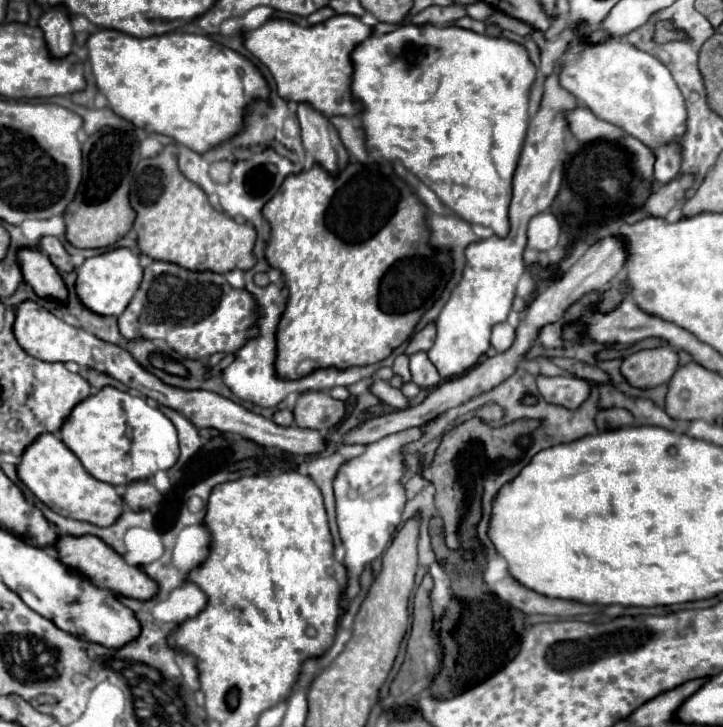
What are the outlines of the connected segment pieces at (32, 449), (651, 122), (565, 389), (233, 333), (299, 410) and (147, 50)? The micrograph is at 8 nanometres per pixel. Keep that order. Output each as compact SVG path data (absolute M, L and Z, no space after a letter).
M54 433L40 435L22 455L18 465L18 477L24 481L24 485L52 511L86 521L98 527L112 525L124 511L124 501L118 495L116 487L104 481L94 479L80 463L80 459L64 445L62 439L58 439Z
M610 37L600 45L584 45L582 41L570 45L560 61L560 67L562 67L560 69L562 87L568 89L578 99L580 105L588 107L602 121L622 127L628 135L636 137L652 151L652 155L656 157L654 163L656 181L668 183L678 175L682 163L682 137L686 135L686 105L672 75L668 73L668 69L664 69L664 63L660 63L650 53L632 47L630 43L626 43L626 39L612 41Z
M536 377L540 397L566 409L580 407L590 395L590 383L578 377Z
M154 261L144 269L144 279L134 299L126 307L126 311L118 317L120 333L126 339L164 339L176 353L186 359L202 359L210 357L218 351L234 353L244 347L250 339L258 337L258 303L252 299L254 295L246 289L234 289L228 285L226 277L214 271L188 271L176 263Z
M306 391L294 407L294 423L298 427L328 431L344 417L344 403L332 399L326 391Z
M96 31L88 39L88 61L100 93L108 99L110 109L148 133L168 135L196 153L206 153L224 141L236 137L244 127L246 105L252 99L268 99L270 87L258 67L244 55L220 45L208 35L166 33L146 39L122 31Z

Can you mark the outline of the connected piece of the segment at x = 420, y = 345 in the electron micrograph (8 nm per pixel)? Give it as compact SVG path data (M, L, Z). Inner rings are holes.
M428 325L424 327L420 333L416 333L408 347L406 347L406 355L412 355L412 353L418 353L418 351L428 351L434 343L434 337L436 337L436 327L434 325Z

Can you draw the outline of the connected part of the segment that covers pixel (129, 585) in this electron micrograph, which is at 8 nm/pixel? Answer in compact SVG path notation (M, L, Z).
M64 535L56 543L56 551L60 553L60 561L64 561L68 567L86 575L94 585L110 589L116 595L138 599L138 601L148 601L158 593L158 583L154 579L150 579L142 567L128 565L124 561L124 557L118 555L110 545L100 541L100 537L94 537L94 535L68 537L68 535Z

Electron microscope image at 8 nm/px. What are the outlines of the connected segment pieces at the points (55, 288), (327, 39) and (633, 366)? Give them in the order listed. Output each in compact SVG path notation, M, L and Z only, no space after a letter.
M22 249L18 253L18 263L22 267L24 281L34 289L38 297L54 299L54 301L68 299L68 289L64 285L62 275L40 251Z
M334 15L328 21L320 23L320 25L312 25L312 27L300 27L296 23L290 21L266 21L262 27L258 27L256 31L248 31L246 33L246 49L256 55L274 75L276 85L278 85L278 93L280 97L288 99L288 101L308 101L314 109L322 111L326 117L332 115L348 115L354 117L360 113L360 103L352 97L352 73L354 73L354 65L350 59L350 53L354 51L356 45L360 45L362 41L366 41L372 35L372 27L364 25L358 17L354 15Z
M670 347L636 351L628 355L620 365L620 373L624 375L624 379L638 389L652 389L656 385L668 383L676 369L678 355Z

